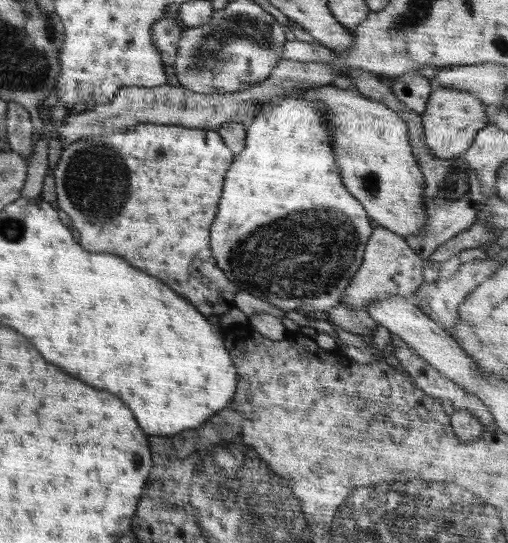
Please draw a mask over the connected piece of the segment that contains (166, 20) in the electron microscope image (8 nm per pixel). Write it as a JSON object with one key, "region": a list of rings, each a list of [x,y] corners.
{"region":[[[164,17],[150,26],[149,32],[153,46],[157,47],[164,66],[172,66],[175,62],[178,42],[183,31],[183,25],[172,17]]]}

